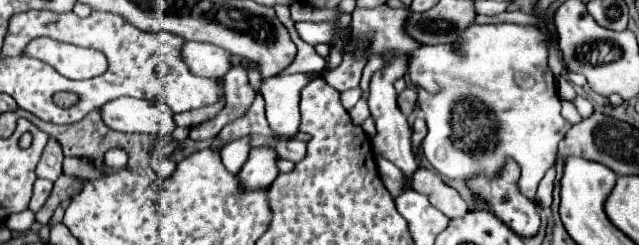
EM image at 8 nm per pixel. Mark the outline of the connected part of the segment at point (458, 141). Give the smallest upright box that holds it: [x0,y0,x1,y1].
[409,23,571,199]

